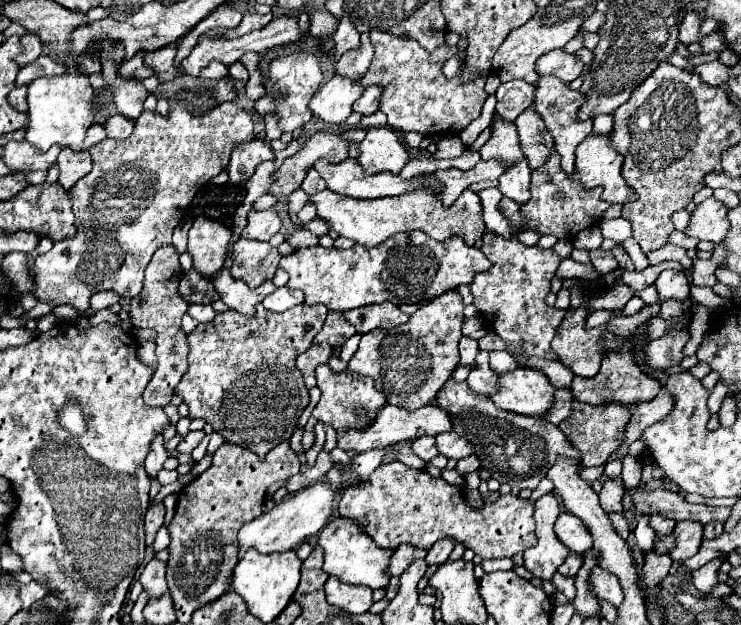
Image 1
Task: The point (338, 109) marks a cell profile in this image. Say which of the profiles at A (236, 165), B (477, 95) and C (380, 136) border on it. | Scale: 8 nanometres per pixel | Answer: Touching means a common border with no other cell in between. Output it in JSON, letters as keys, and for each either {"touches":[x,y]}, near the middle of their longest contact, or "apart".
{"A":"apart","B":{"touches":[362,84]},"C":"apart"}

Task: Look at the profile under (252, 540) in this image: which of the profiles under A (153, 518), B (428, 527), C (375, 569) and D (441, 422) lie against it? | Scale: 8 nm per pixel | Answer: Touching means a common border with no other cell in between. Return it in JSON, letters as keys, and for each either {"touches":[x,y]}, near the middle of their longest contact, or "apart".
{"A":"apart","B":{"touches":[370,474]},"C":{"touches":[325,525]},"D":{"touches":[374,448]}}

